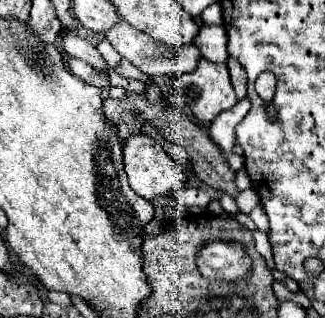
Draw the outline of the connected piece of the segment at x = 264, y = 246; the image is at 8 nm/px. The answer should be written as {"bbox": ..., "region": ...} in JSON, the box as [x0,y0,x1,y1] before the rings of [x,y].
{"bbox":[254,231,276,271],"region":[[[254,231],[254,239],[256,239],[256,249],[258,249],[258,253],[264,257],[264,261],[266,261],[266,267],[270,269],[270,271],[274,271],[276,269],[276,265],[274,265],[274,253],[272,253],[272,247],[270,247],[270,241],[268,241],[268,237],[262,233],[262,231]]]}

